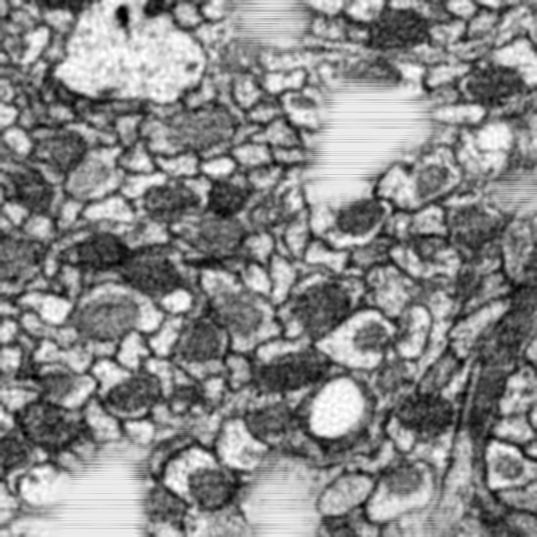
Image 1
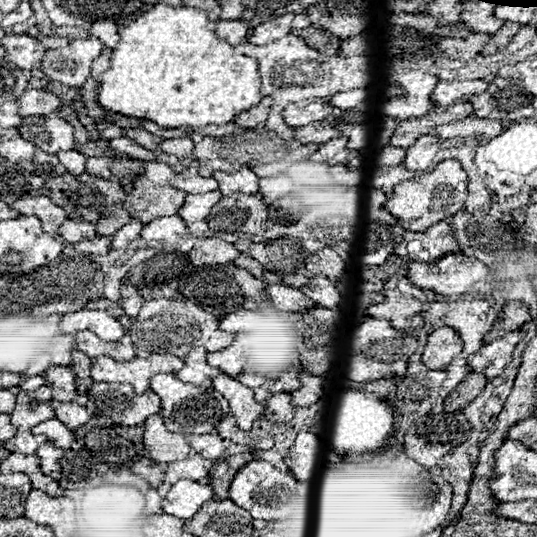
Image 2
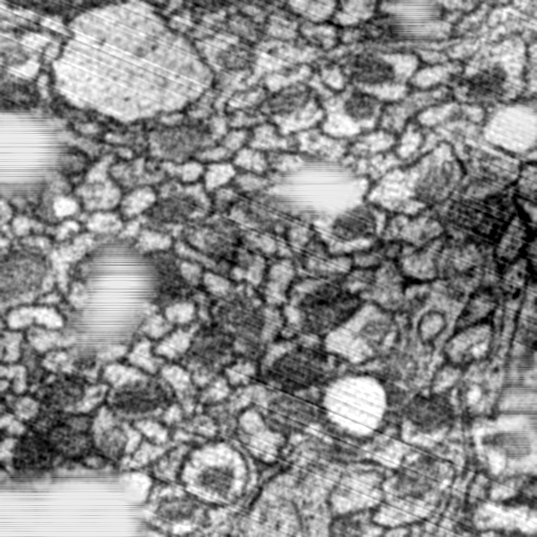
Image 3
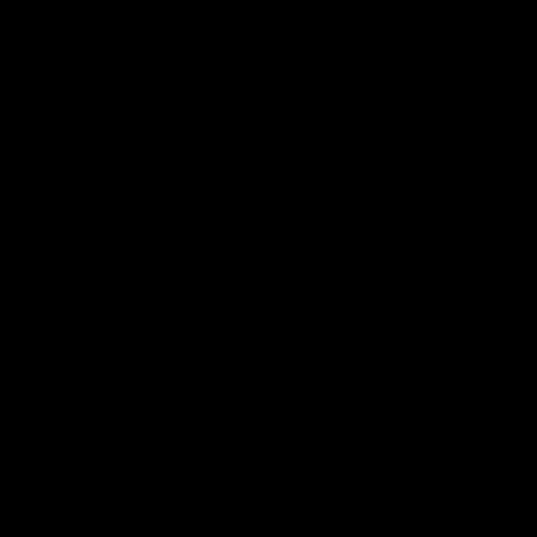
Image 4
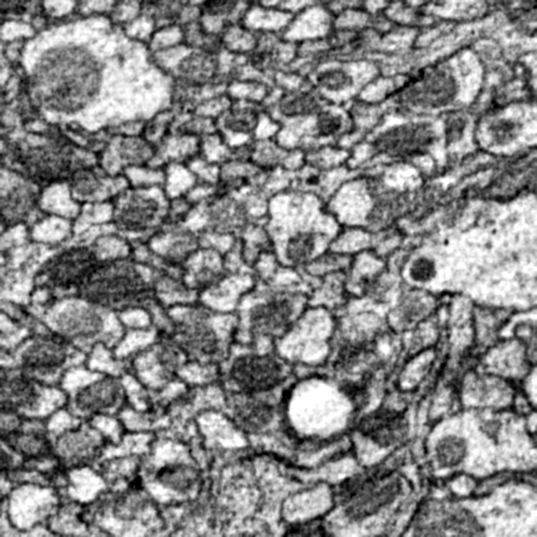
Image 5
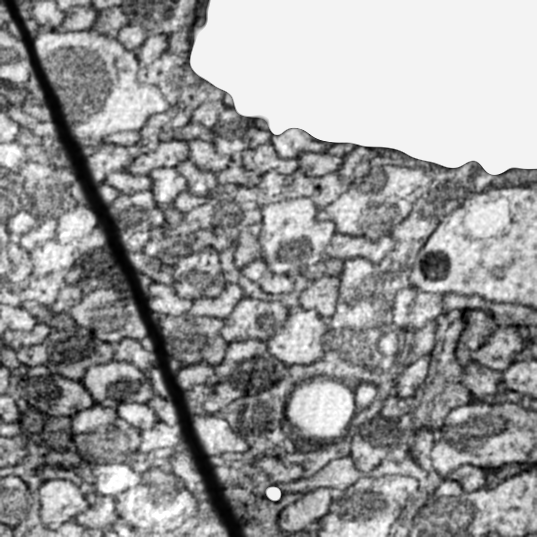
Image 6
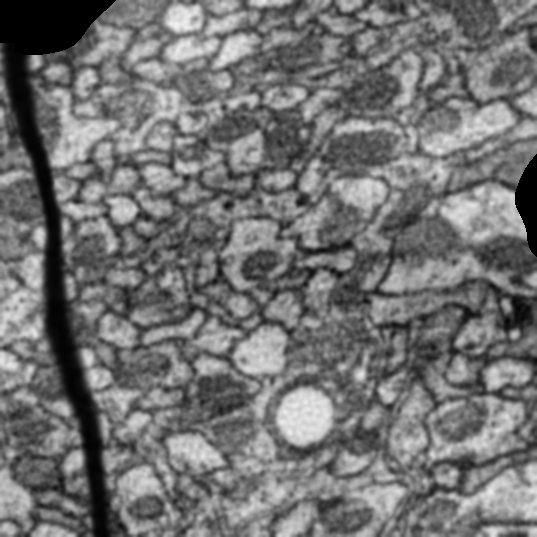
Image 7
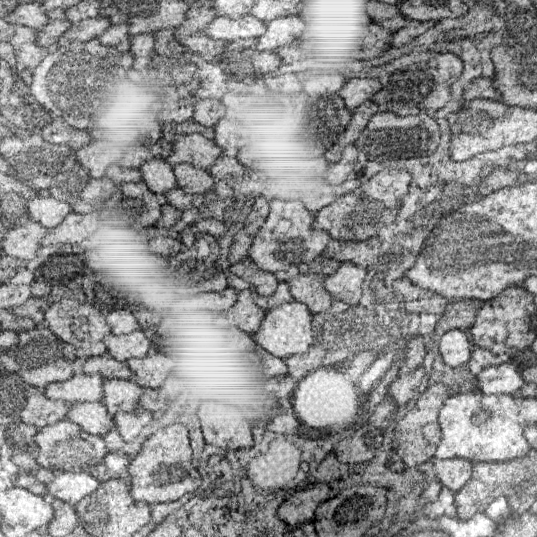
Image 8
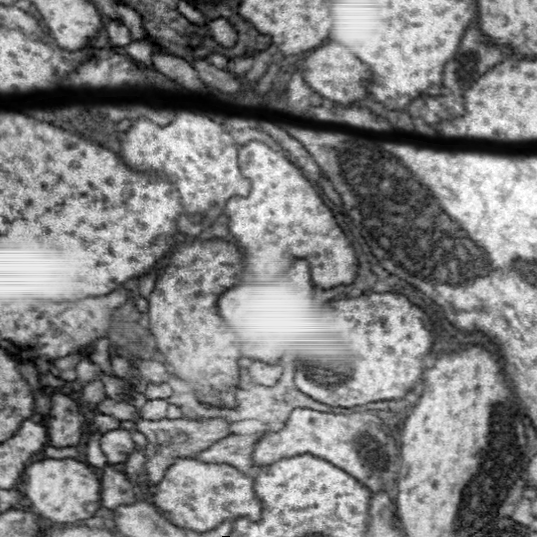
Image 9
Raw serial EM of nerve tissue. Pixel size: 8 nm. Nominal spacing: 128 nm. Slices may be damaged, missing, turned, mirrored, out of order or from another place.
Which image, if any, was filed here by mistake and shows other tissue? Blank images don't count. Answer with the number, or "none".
9

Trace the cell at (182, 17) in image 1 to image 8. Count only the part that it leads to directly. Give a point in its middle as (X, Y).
(118, 35)

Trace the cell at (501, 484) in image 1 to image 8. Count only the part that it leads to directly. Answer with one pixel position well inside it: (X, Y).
(481, 428)

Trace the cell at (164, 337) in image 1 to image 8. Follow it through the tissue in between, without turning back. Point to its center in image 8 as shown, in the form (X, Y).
(136, 345)

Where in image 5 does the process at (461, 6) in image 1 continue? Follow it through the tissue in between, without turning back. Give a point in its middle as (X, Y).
(399, 12)

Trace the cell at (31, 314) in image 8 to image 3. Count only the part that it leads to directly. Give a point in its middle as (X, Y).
(79, 297)

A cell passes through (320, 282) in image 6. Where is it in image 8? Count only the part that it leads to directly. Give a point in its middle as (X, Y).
(310, 290)

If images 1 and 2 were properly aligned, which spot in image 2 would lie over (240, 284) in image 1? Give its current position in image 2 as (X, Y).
(326, 302)

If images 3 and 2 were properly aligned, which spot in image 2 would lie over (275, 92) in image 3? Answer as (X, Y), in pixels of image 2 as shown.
(333, 109)

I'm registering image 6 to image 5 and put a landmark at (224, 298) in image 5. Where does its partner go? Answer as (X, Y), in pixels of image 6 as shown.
(229, 302)

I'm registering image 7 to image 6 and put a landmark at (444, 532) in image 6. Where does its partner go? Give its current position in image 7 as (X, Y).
(442, 531)

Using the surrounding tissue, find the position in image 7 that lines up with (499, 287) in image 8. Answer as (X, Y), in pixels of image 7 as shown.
(470, 286)

